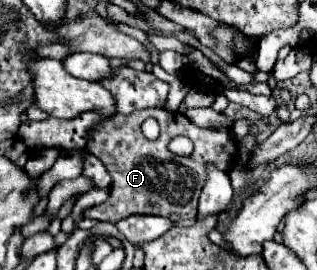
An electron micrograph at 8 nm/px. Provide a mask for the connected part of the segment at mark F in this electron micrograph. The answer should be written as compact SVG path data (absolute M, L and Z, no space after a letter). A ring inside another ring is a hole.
M144 109L134 111L130 115L112 115L112 119L106 119L102 125L94 129L96 131L92 131L92 139L88 141L86 149L92 155L96 155L110 171L112 193L106 203L84 211L84 217L90 219L114 223L128 215L142 213L142 215L162 215L166 219L172 219L172 223L188 223L196 217L198 197L200 189L204 187L208 165L228 169L230 161L238 159L236 139L228 125L202 129L194 125L188 117L184 117L180 111L172 113L166 109ZM148 117L154 117L160 125L160 135L154 141L146 139L140 129L140 125ZM178 135L184 135L194 143L192 155L182 157L174 155L168 149L168 143Z

